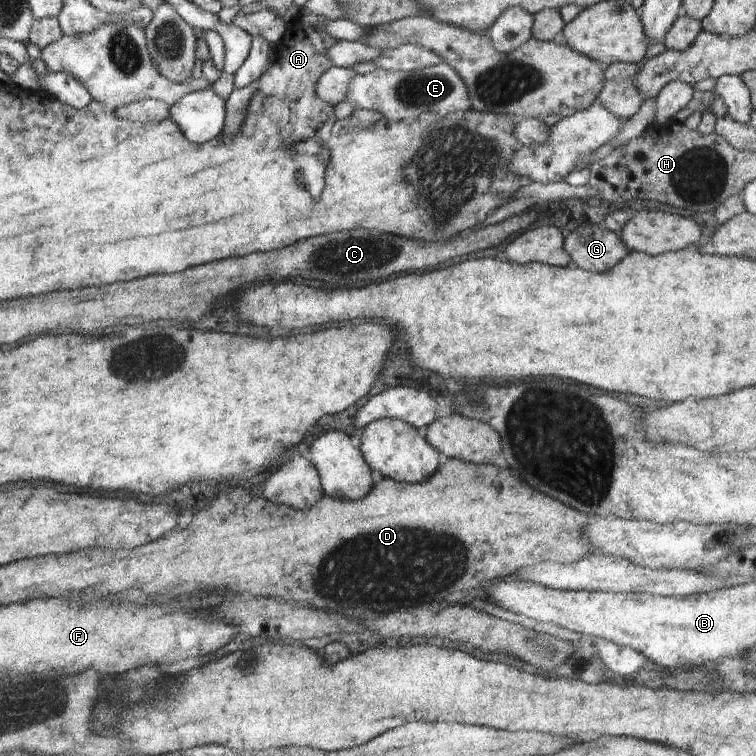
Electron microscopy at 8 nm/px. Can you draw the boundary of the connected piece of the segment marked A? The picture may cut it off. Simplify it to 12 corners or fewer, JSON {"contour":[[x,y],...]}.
{"contour":[[301,14],[256,81],[292,110],[294,136],[328,140],[334,105],[316,94],[333,66],[328,18]]}

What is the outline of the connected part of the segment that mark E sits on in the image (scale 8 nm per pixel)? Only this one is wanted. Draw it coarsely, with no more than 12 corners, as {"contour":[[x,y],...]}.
{"contour":[[447,64],[376,69],[350,80],[345,100],[388,120],[472,108]]}

